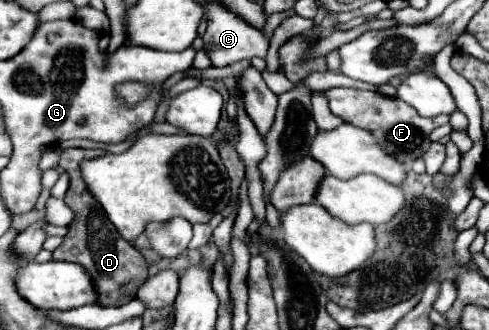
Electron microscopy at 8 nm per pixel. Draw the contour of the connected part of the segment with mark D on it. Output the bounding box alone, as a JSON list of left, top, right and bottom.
[53,149,147,307]

